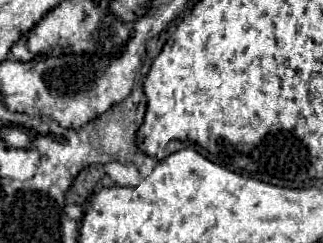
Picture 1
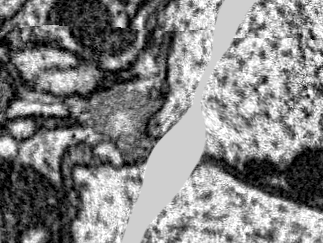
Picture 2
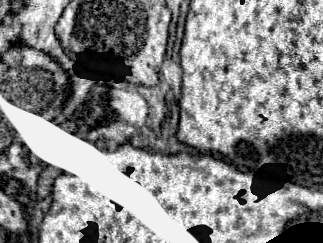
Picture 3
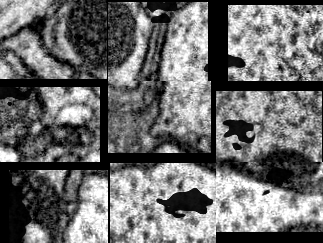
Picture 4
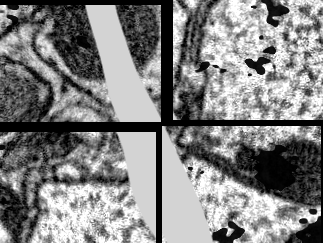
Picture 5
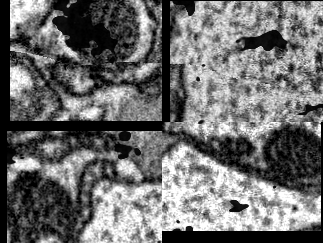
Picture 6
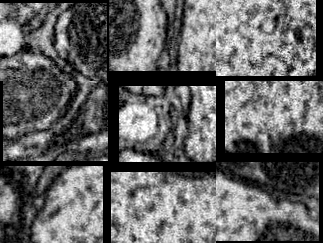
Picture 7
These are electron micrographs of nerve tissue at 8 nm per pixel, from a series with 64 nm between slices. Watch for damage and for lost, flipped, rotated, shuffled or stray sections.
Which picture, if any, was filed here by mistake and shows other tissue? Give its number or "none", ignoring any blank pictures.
none

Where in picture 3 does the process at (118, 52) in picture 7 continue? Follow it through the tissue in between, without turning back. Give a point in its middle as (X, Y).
(119, 29)

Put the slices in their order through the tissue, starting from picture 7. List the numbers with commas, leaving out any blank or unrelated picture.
7, 3, 5, 4, 6, 2, 1

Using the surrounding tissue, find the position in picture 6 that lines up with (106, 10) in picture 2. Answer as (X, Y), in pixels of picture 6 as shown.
(128, 14)

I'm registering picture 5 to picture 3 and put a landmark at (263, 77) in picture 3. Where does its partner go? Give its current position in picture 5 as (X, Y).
(292, 75)

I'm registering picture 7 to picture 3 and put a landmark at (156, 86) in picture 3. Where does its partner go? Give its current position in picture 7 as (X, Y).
(159, 98)

